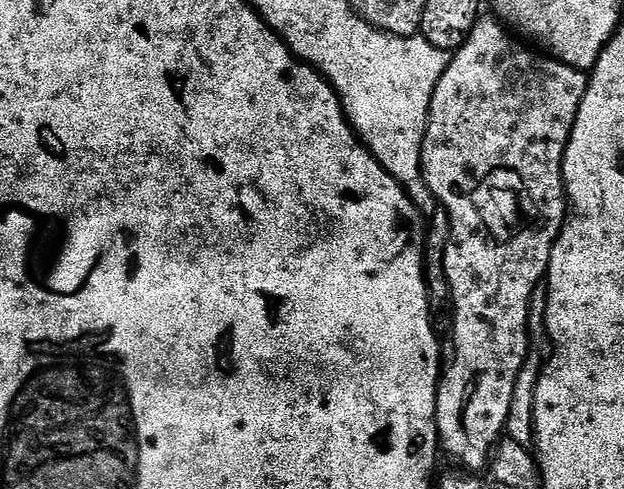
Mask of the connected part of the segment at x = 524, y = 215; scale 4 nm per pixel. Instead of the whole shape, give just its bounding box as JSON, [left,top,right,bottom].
[421,20,589,472]

